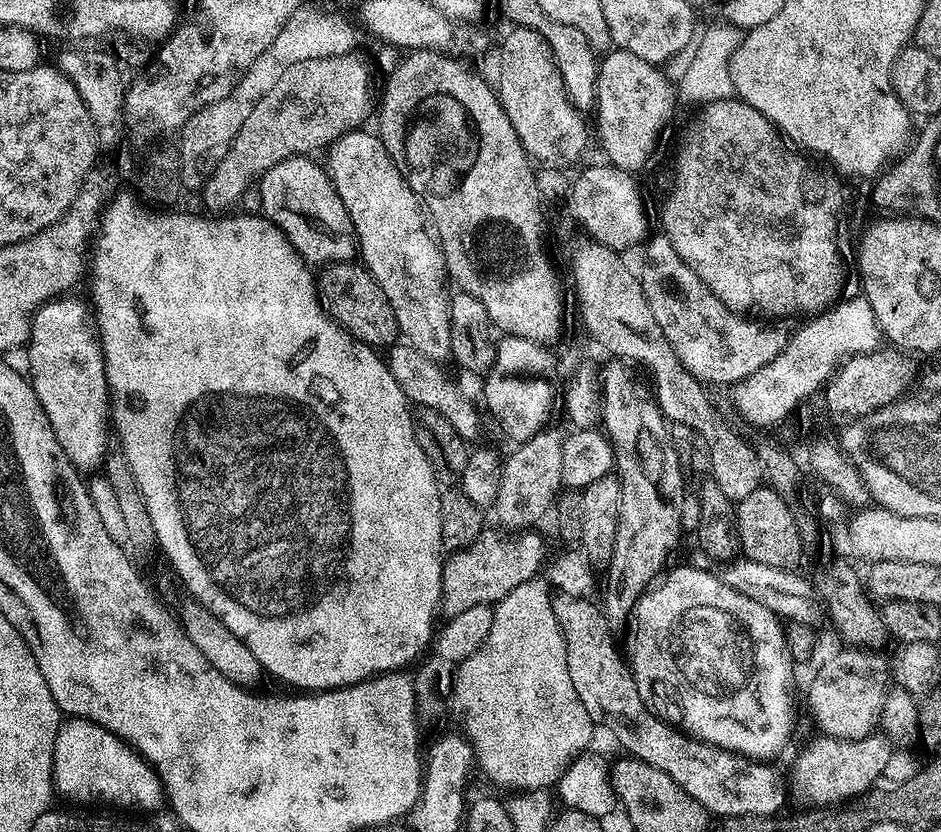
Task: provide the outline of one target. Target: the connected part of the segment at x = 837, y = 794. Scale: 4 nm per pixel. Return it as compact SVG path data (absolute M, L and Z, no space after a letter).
M873 734L857 740L836 740L821 735L819 739L812 753L800 764L800 780L814 799L828 802L862 795L876 779L879 781L883 777L894 751L893 737L887 734Z

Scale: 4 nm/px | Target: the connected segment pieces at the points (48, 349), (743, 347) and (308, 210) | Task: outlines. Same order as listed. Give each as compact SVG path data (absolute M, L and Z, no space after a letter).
M60 294L42 305L36 311L36 317L32 319L32 337L29 338L26 347L30 350L30 379L32 388L38 394L38 398L42 402L42 406L46 410L46 418L50 418L50 426L54 430L54 434L58 438L58 442L62 446L62 450L66 450L66 458L72 460L72 464L78 470L85 470L94 464L99 465L103 461L106 453L109 451L108 430L110 434L110 393L108 391L108 365L104 363L104 345L101 343L100 333L98 331L98 320L94 315L93 309L88 309L88 304L78 297L72 296L76 294Z
M657 234L650 240L643 245L644 265L638 268L640 285L658 326L662 326L662 334L666 334L690 374L708 386L734 386L770 363L788 345L788 332L780 328L759 328L744 317L747 315L725 306L708 289L706 282L678 258L678 250L674 250L674 242L670 242L668 236Z
M291 156L260 177L258 189L263 215L279 226L296 253L309 265L352 260L358 252L358 241L350 214L346 214L346 206L338 198L338 190L334 190L327 167L314 161L312 156Z

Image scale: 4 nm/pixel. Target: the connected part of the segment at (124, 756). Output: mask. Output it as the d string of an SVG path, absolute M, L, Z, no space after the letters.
M69 719L61 723L54 744L52 780L57 793L80 804L102 806L105 800L119 800L120 804L140 804L137 813L155 812L152 804L165 803L164 788L158 774L146 763L127 740L107 732L100 724L89 720Z

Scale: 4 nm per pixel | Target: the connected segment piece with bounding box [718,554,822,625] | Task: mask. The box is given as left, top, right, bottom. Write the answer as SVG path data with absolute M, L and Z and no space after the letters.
M743 554L729 559L723 566L725 568L718 572L723 584L730 586L730 590L738 590L738 594L746 594L746 598L758 602L758 606L766 606L766 610L773 612L781 621L815 625L820 612L822 616L812 584L805 578L803 580L799 571L766 566L766 562L754 562Z

